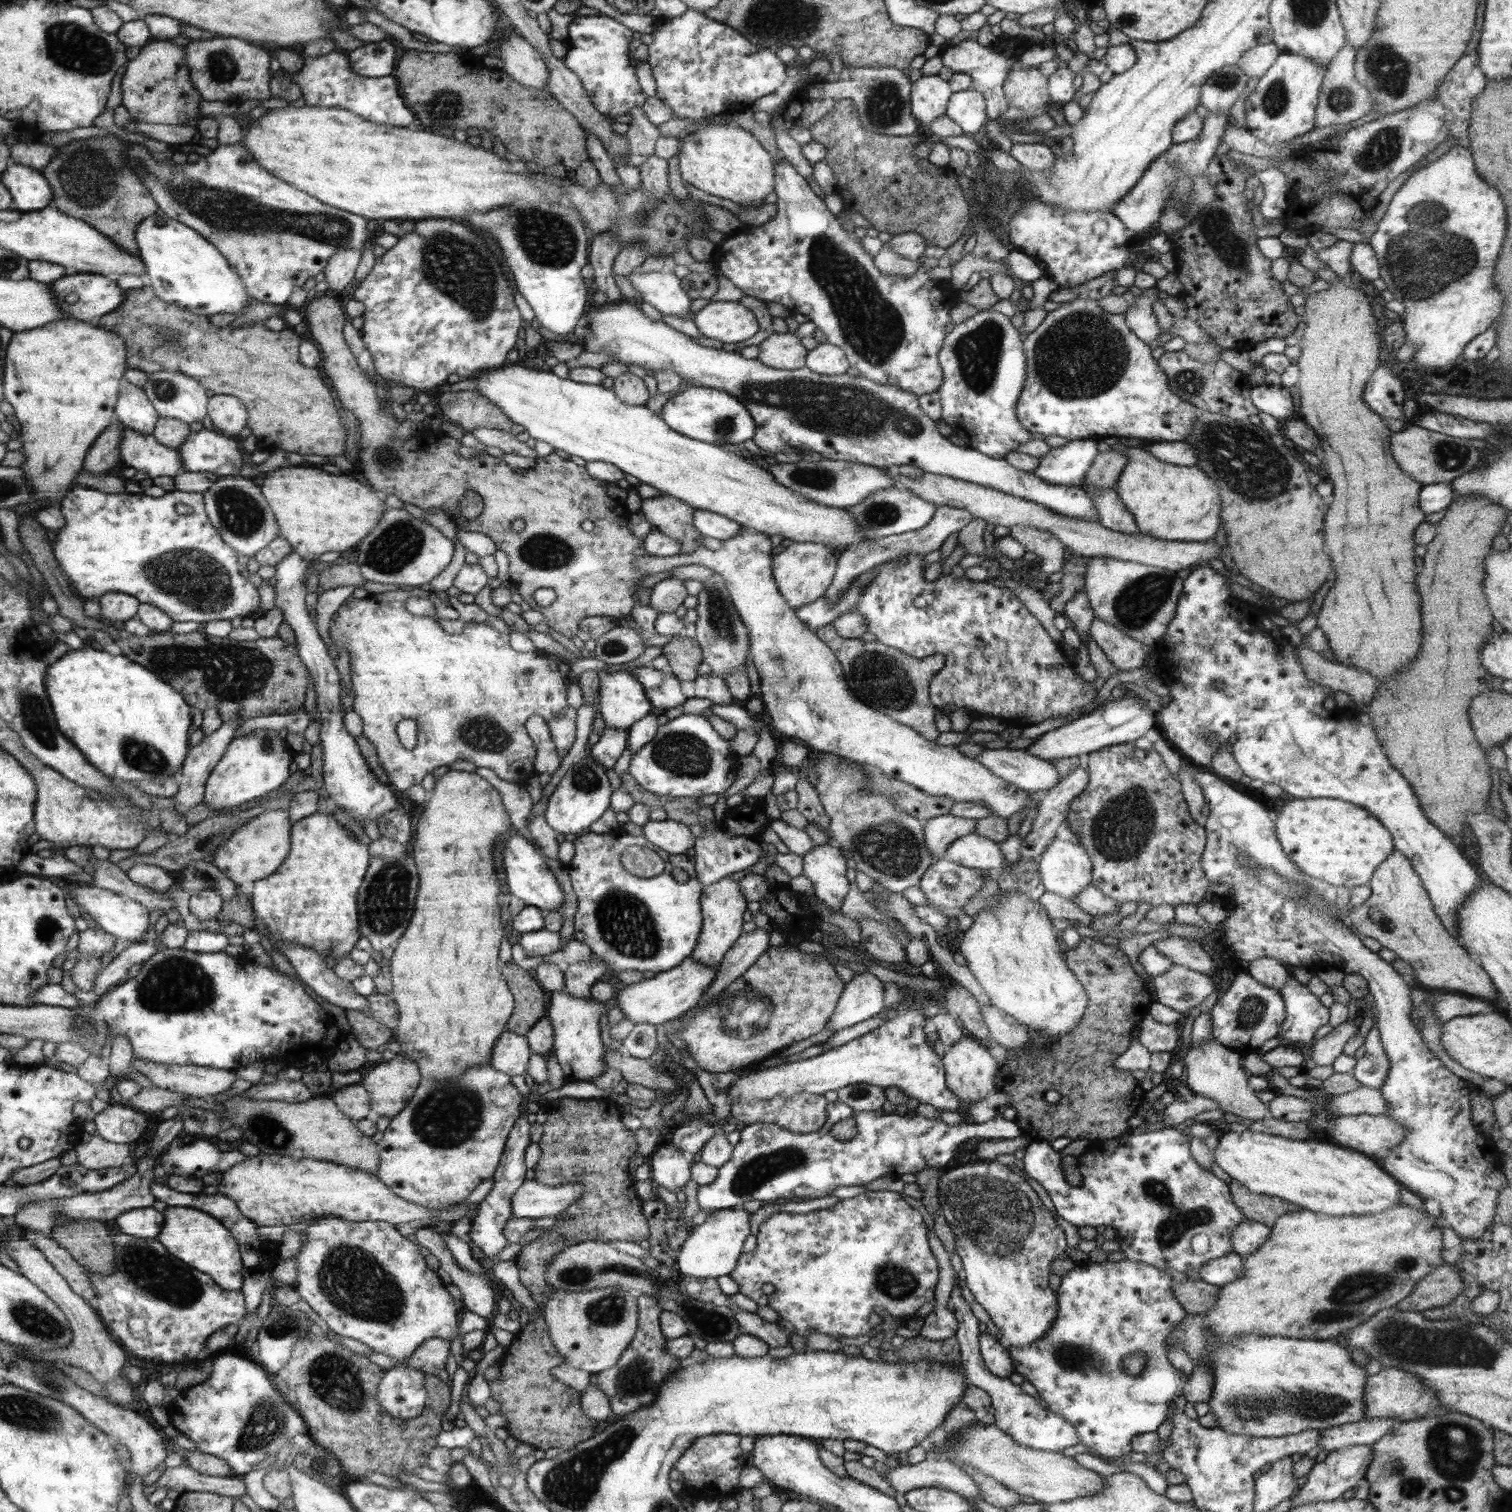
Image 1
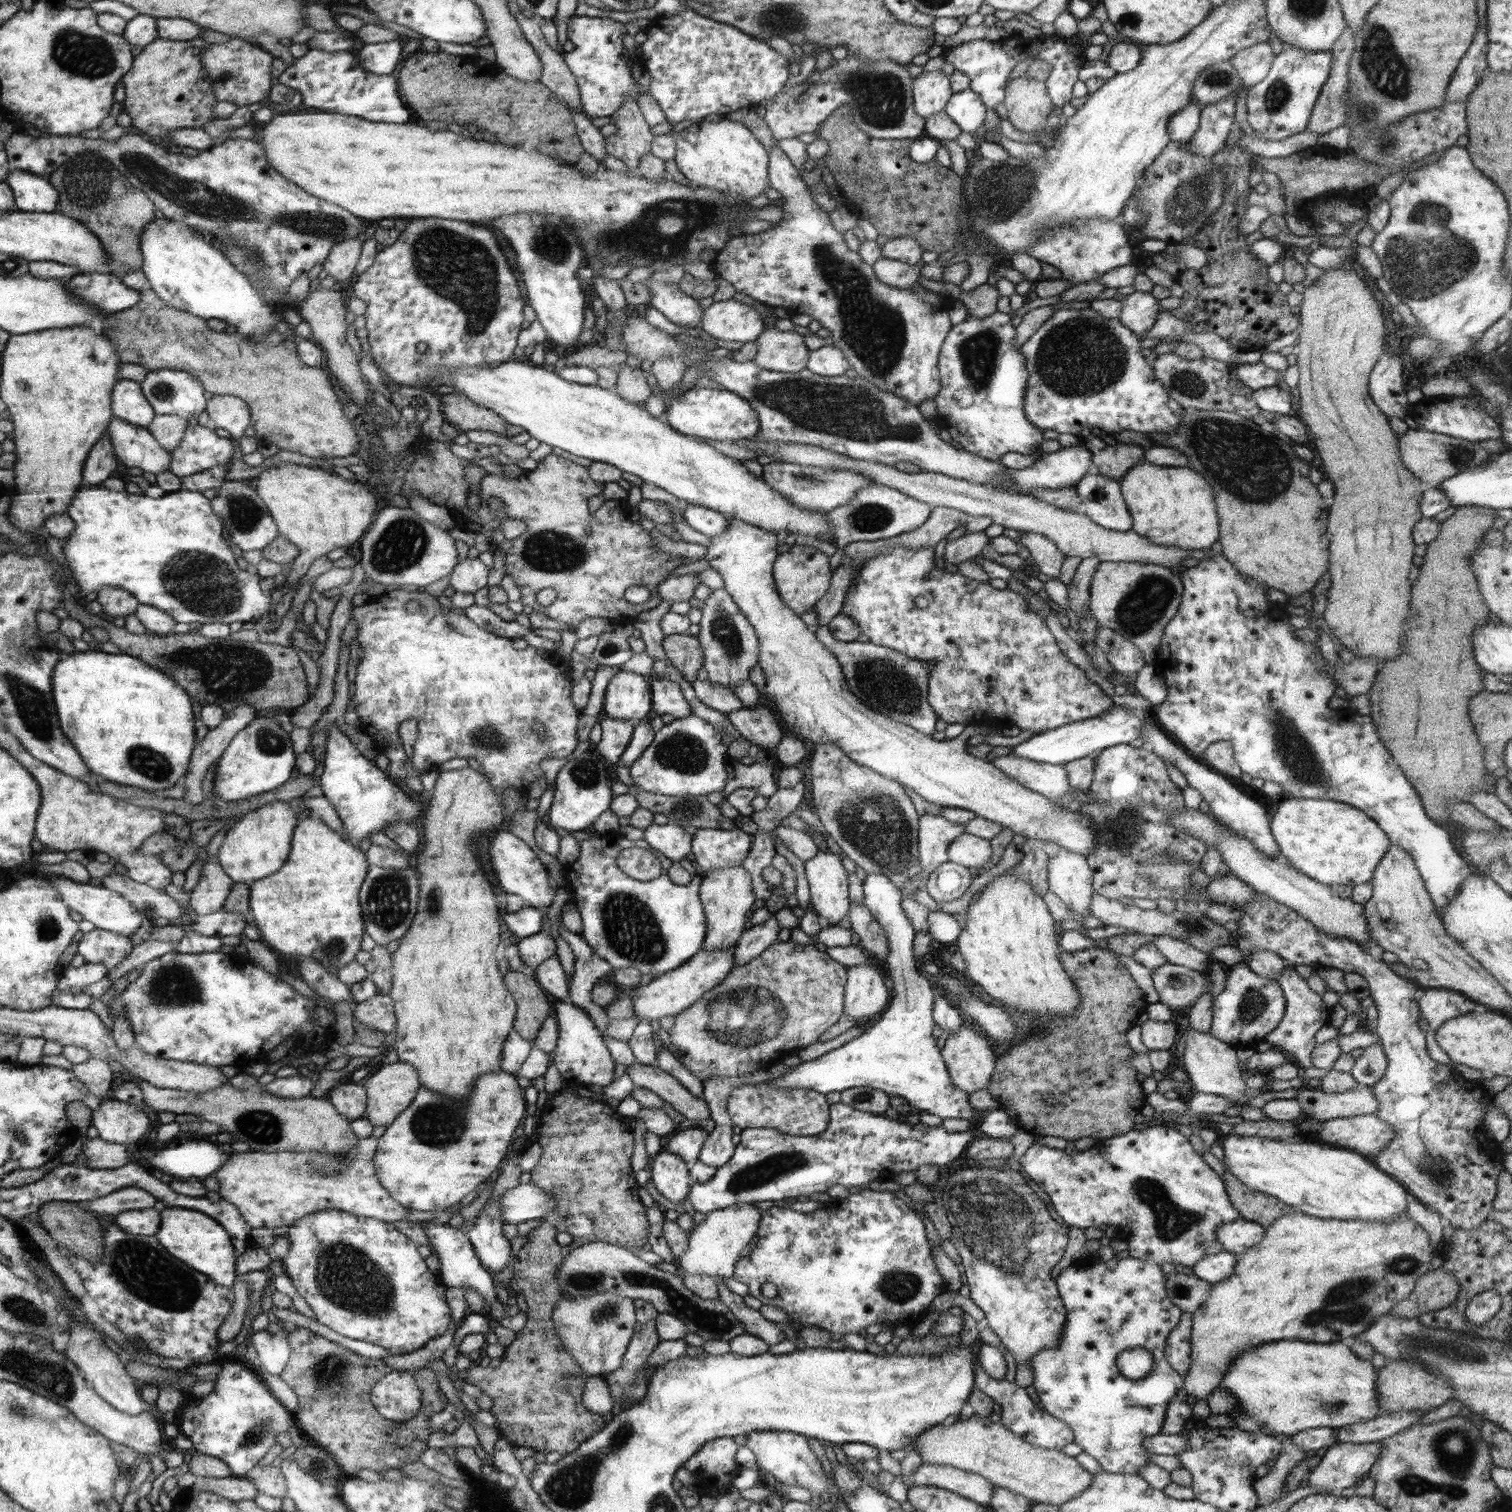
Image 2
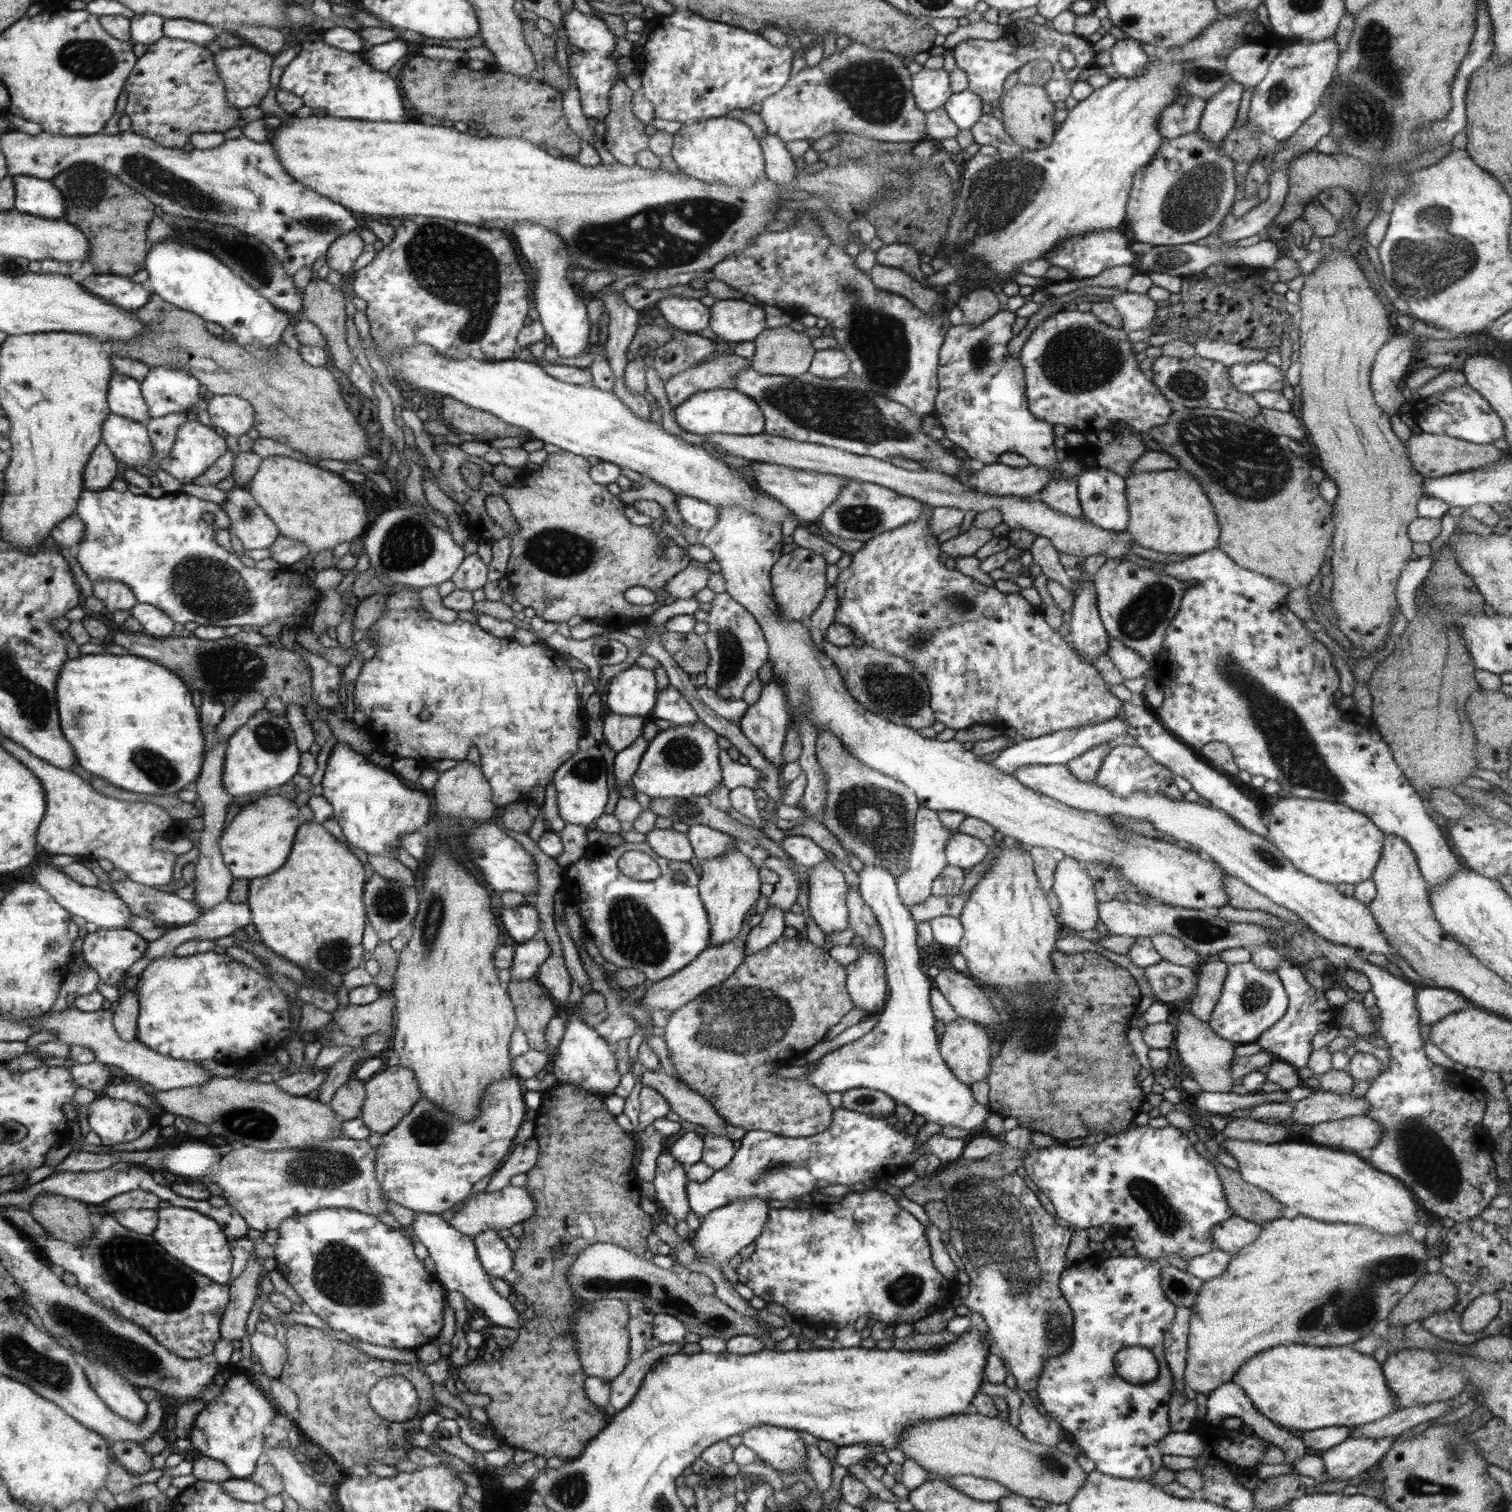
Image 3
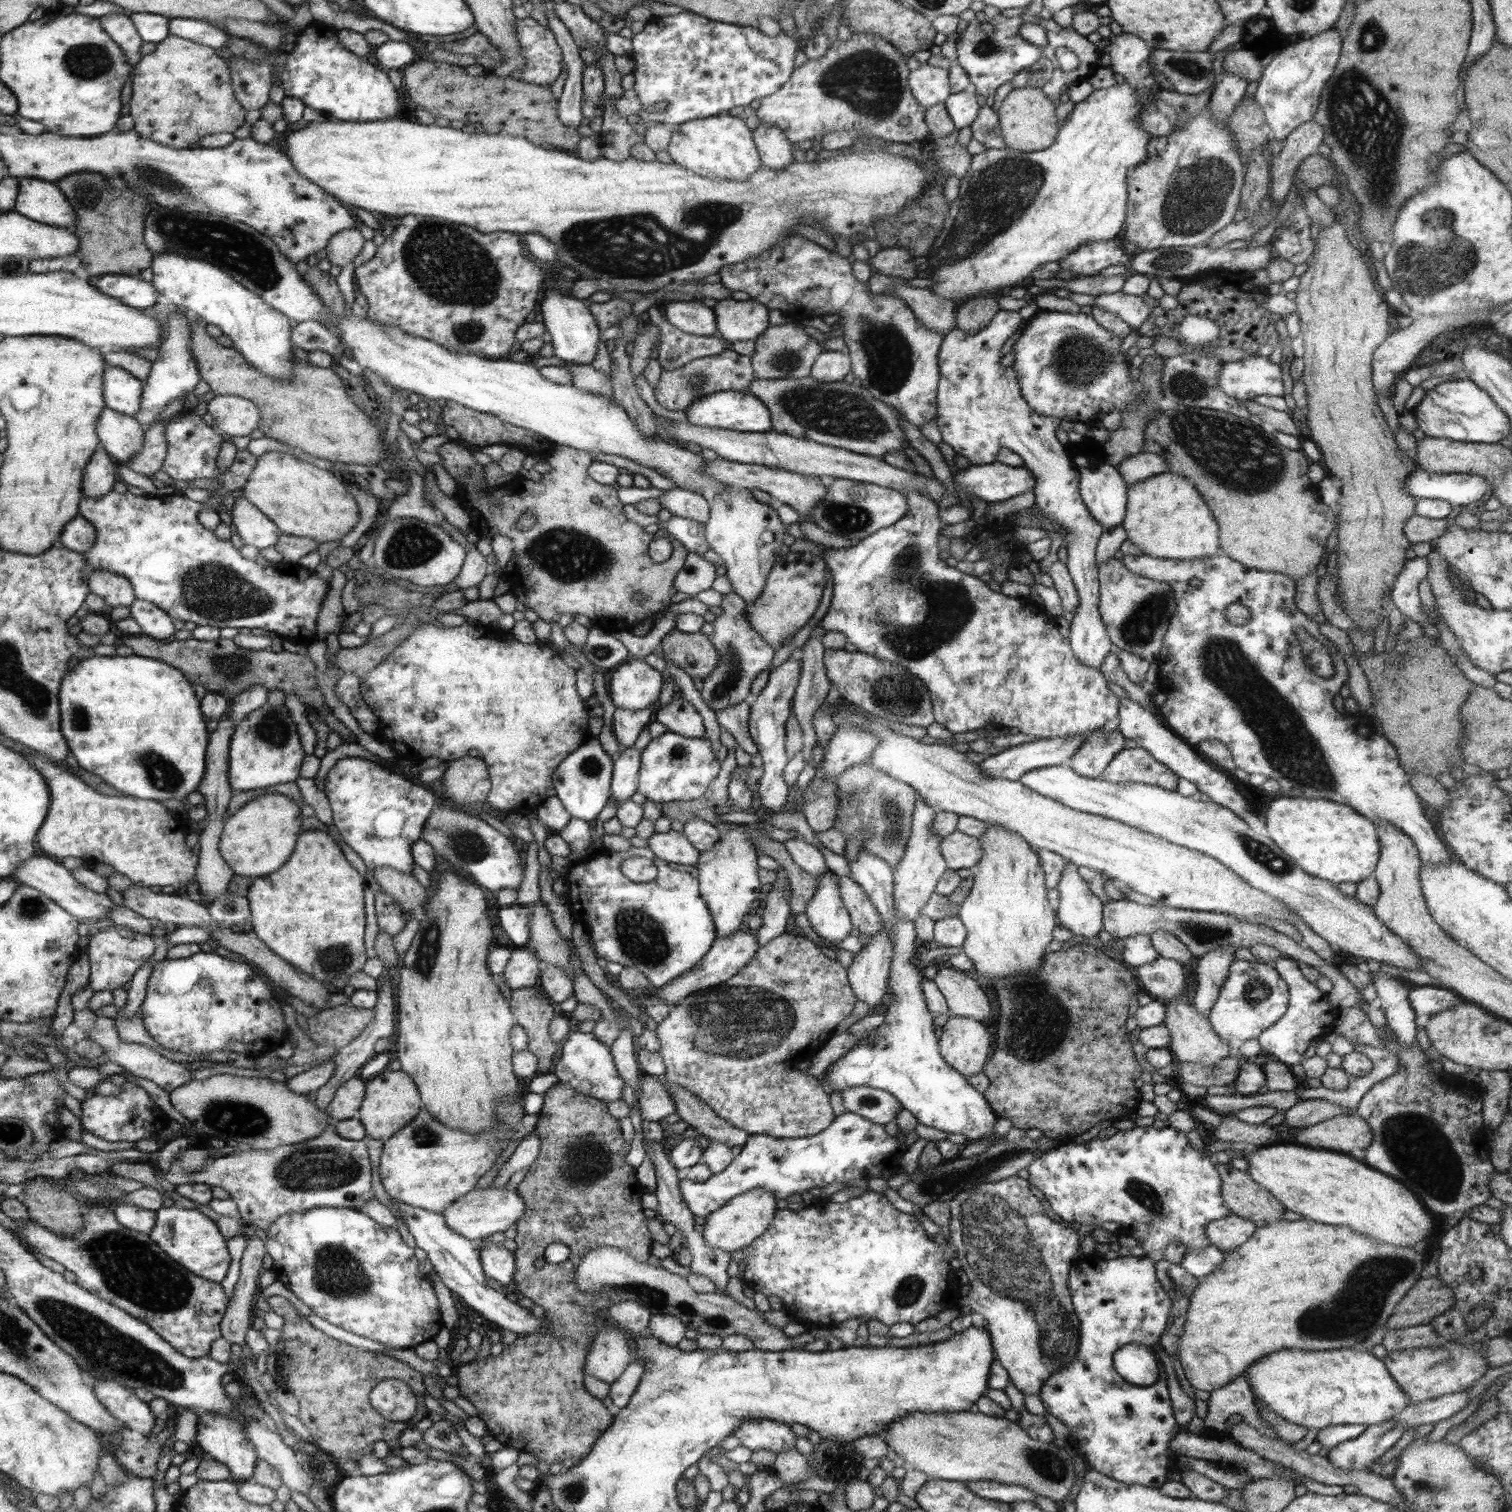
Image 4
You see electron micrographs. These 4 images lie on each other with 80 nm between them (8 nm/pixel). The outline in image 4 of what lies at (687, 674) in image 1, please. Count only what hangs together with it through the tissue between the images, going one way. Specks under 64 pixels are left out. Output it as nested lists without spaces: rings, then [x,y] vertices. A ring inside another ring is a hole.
[[[674,628],[661,640],[660,648],[694,680],[704,680],[719,661],[719,650],[702,632],[690,633]]]

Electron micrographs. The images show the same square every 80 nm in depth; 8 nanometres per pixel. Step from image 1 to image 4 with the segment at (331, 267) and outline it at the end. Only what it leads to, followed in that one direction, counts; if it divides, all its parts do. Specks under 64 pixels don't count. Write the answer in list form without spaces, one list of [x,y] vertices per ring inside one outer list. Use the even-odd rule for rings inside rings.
[[[359,228],[341,230],[329,241],[326,248],[327,258],[334,266],[344,268],[362,250],[364,241],[364,236],[360,233]]]

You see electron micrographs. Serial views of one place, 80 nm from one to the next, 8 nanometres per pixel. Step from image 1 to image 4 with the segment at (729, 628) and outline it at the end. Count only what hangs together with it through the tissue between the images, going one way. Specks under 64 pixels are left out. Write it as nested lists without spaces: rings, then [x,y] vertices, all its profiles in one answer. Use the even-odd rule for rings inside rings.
[[[735,592],[727,593],[719,606],[722,614],[716,615],[713,621],[714,632],[709,636],[715,649],[719,650],[719,661],[717,667],[703,681],[700,692],[706,705],[714,712],[744,702],[751,690],[752,681],[770,666],[776,652],[776,648],[766,642],[749,623],[747,602],[741,596]]]

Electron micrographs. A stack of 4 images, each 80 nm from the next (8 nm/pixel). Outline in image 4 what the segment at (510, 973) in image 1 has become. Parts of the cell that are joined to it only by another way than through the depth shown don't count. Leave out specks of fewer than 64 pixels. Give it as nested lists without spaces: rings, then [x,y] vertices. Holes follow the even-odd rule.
[[[539,987],[512,989],[511,999],[516,1006],[515,1018],[528,1036],[527,1050],[539,1058],[539,1072],[553,1072],[550,1066],[560,1044],[550,1038],[550,1018],[556,1014],[551,999]]]

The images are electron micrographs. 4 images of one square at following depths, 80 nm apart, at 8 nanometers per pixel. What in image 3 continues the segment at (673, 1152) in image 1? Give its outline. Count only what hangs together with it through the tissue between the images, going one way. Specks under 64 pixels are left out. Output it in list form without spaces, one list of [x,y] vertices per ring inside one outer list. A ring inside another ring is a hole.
[[[670,1153],[662,1154],[657,1158],[655,1178],[652,1180],[656,1188],[657,1199],[662,1203],[659,1210],[663,1215],[672,1214],[679,1221],[686,1220],[691,1209],[687,1198],[687,1185],[690,1182],[687,1174]]]

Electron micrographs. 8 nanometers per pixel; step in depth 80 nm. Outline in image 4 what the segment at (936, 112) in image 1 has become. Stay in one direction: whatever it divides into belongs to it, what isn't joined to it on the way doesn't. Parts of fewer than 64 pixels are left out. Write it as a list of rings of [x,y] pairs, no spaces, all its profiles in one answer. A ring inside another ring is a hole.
[[[924,63],[911,73],[912,94],[928,109],[943,103],[951,93],[949,69],[936,68]]]

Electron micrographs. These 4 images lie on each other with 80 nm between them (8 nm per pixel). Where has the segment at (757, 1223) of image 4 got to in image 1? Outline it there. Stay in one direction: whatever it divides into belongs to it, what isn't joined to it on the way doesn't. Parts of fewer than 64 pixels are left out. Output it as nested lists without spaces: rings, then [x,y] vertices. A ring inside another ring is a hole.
[[[722,1209],[714,1211],[703,1224],[694,1225],[678,1251],[679,1256],[675,1260],[676,1275],[717,1279],[732,1273],[743,1254],[744,1241],[750,1235],[749,1218],[750,1213],[744,1209]]]

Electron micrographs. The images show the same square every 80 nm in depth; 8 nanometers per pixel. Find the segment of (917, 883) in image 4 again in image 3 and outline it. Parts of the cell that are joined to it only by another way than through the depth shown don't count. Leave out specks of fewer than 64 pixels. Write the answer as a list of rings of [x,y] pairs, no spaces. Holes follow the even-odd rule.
[[[920,806],[917,810],[914,830],[909,868],[900,876],[896,876],[898,878],[900,899],[906,904],[908,910],[912,906],[920,904],[920,902],[926,902],[930,897],[932,883],[942,872],[942,869],[949,864],[945,853],[945,846],[948,839],[955,833],[955,830],[950,830],[941,823],[939,814],[936,811],[924,806]]]

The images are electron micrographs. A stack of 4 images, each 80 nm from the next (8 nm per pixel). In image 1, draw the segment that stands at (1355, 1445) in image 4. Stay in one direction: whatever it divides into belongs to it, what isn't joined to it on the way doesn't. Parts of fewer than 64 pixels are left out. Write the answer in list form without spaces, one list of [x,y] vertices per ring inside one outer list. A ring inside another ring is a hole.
[[[1352,1446],[1323,1454],[1306,1475],[1306,1483],[1291,1496],[1293,1505],[1311,1502],[1330,1502],[1342,1499],[1342,1494],[1351,1488],[1357,1489],[1364,1481],[1365,1472],[1372,1462],[1372,1446]]]

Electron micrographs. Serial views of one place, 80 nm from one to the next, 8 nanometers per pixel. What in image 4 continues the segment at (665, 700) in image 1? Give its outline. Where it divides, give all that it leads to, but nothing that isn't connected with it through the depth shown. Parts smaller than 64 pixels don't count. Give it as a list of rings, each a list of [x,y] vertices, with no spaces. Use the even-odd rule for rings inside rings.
[[[674,693],[672,702],[668,706],[660,706],[658,709],[656,710],[656,720],[666,726],[667,732],[676,731],[687,737],[706,735],[700,713],[682,693]]]

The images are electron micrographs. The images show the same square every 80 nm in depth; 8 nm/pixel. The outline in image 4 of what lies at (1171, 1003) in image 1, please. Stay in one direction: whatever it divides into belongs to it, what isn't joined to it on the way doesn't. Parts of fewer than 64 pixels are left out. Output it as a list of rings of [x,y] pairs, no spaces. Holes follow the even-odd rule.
[[[1159,956],[1156,961],[1132,968],[1132,971],[1142,993],[1162,1000],[1185,993],[1187,969],[1180,962]]]

